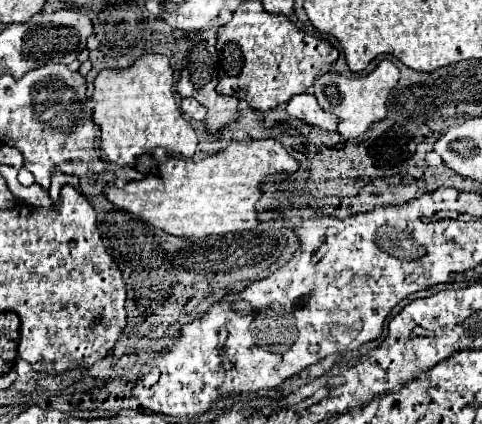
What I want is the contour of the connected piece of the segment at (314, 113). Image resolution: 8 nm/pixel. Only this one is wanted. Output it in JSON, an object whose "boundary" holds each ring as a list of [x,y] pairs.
{"boundary":[[[312,94],[294,96],[294,100],[290,100],[290,104],[286,104],[286,110],[290,112],[290,116],[294,116],[310,126],[318,126],[326,132],[338,132],[340,120],[334,114],[324,112]]]}

